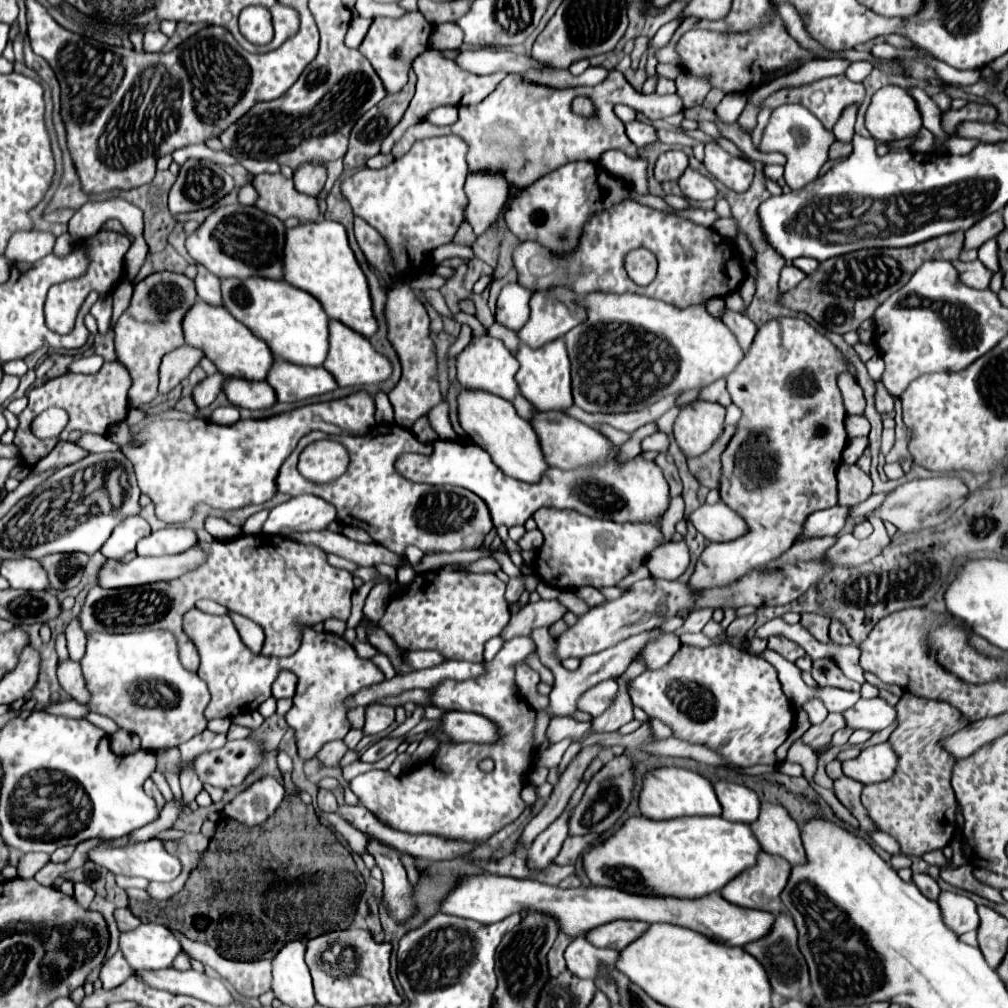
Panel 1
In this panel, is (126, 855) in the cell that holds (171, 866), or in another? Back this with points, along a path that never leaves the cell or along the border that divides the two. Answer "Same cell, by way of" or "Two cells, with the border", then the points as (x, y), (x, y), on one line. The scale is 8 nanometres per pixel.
Same cell, by way of (150, 857)

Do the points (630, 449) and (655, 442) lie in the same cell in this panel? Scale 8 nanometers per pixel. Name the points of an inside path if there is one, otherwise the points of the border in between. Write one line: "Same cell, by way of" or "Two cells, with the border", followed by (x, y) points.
Two cells, with the border (643, 451), (641, 448), (641, 442), (643, 441), (643, 438), (647, 438), (647, 436), (651, 436), (652, 434), (656, 434), (657, 432), (659, 432)

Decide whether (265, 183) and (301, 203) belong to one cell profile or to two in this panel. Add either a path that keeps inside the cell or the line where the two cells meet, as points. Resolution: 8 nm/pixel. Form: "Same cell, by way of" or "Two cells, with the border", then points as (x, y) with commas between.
Same cell, by way of (283, 199)

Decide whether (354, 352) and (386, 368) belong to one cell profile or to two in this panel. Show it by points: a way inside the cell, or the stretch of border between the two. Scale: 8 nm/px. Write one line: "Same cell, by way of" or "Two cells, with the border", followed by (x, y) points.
Same cell, by way of (357, 366), (380, 376)

